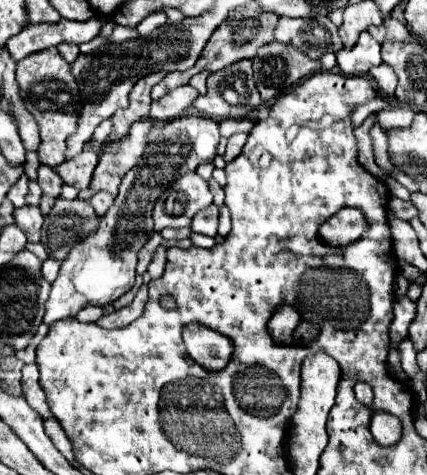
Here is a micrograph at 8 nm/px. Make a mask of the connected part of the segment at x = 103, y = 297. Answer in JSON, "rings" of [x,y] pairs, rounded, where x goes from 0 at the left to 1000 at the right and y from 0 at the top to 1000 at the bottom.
{"rings":[[[422,246],[384,263],[379,288],[361,301],[347,301],[323,352],[304,356],[290,368],[267,432],[244,457],[234,457],[230,486],[178,512],[164,524],[159,541],[145,549],[141,575],[122,596],[122,613],[108,634],[108,684],[173,667],[197,642],[244,646],[253,638],[267,638],[314,600],[319,537],[361,491],[356,436],[365,411],[375,411],[379,398],[389,398],[403,385],[403,377],[417,377],[436,364],[454,364],[459,352],[473,343],[496,343],[511,326],[511,297],[515,280],[511,259],[501,251]]]}

